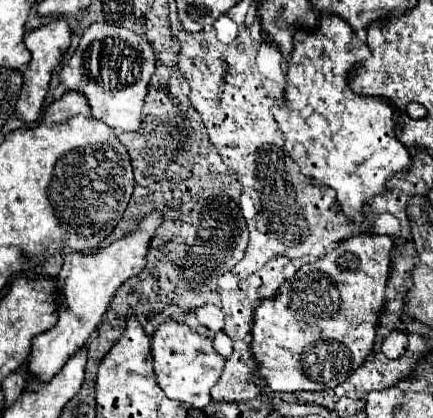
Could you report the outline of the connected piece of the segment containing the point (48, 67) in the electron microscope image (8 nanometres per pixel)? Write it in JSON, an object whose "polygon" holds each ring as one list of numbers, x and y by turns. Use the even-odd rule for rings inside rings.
{"polygon":[[58,19,58,21,52,21,48,25,42,25,38,29,32,29,26,35,24,41,26,41,26,47,32,53,32,61,30,61,28,69,24,71,24,85,22,85,22,91,18,95,18,103,16,103,16,117,22,119,24,123,32,123,32,121,38,119,44,97,48,93,48,83,50,83,50,77,52,77,52,71,56,69,62,55,70,47,70,37,72,37,72,31,70,31,70,27,64,19]]}

